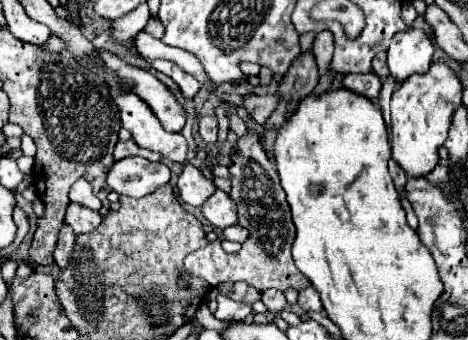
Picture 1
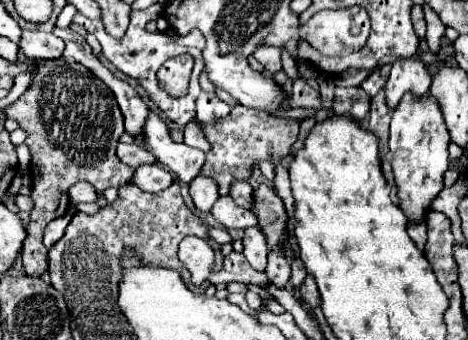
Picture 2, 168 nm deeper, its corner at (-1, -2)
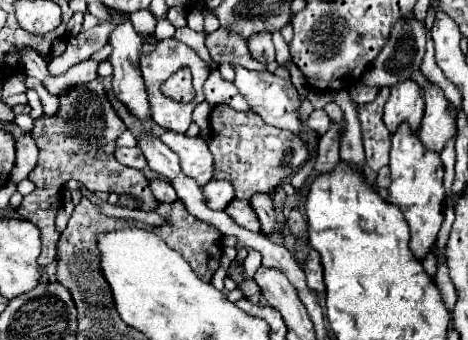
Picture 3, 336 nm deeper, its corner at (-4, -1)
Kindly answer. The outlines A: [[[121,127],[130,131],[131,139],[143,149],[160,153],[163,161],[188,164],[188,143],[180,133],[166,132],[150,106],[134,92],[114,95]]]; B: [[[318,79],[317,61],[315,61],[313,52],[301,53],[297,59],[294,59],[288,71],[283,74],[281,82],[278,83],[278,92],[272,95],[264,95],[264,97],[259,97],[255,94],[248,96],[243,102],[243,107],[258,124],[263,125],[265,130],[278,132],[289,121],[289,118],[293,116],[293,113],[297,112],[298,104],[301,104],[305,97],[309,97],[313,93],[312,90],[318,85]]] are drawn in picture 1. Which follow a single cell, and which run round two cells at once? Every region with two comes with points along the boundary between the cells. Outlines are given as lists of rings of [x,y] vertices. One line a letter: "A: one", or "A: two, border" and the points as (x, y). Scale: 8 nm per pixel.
A: one
B: two, border (279, 91), (281, 95), (278, 104), (264, 121), (263, 126)

